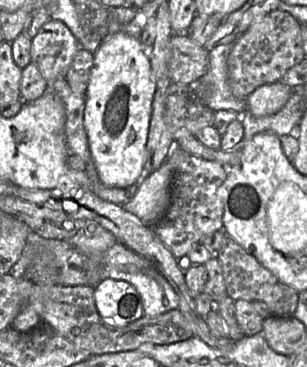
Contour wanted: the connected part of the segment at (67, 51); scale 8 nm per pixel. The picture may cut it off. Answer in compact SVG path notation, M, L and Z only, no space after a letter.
M50 19L44 23L31 42L31 62L37 66L47 83L58 77L65 77L75 55L83 49L70 29L59 20Z

